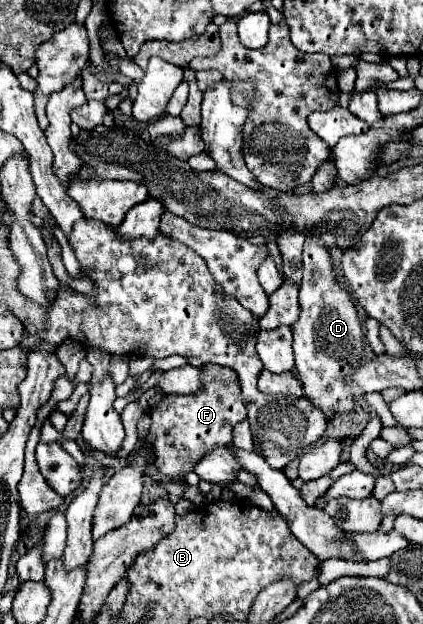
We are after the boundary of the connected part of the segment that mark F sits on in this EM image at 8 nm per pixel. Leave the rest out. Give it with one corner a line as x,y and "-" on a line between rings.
206,364
202,382
204,386
196,394
170,394
156,410
150,412
150,444
154,464
168,478
184,478
204,452
214,446
228,444
232,440
232,428
246,420
246,406
234,370
218,364

